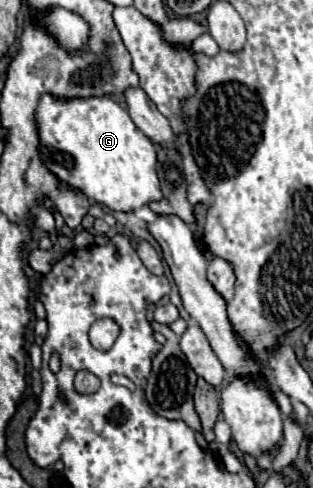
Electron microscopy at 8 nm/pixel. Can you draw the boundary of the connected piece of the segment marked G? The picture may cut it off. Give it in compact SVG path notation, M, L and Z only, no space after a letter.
M44 94L36 110L38 130L40 130L40 154L42 162L50 172L54 172L66 184L80 188L88 198L110 210L132 212L154 200L162 200L160 180L156 172L156 148L150 138L146 138L132 122L128 110L108 96L84 98L84 100L58 100Z

